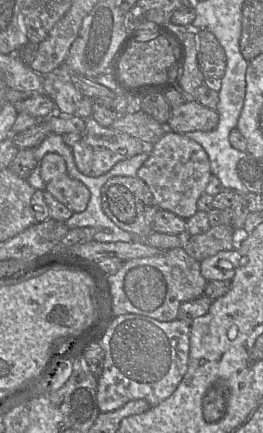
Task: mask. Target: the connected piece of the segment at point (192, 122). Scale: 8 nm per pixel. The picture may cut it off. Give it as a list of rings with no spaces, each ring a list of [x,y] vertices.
[[[195,99],[172,108],[167,129],[185,134],[190,131],[212,131],[219,121],[216,110],[198,103]]]

